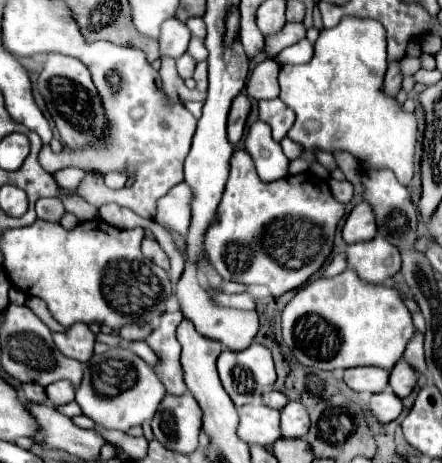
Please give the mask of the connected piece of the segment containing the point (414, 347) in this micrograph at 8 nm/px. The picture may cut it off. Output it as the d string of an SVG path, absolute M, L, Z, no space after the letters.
M420 333L414 335L414 339L408 343L406 347L406 353L404 353L404 359L418 371L418 373L424 373L426 371L426 363L424 363L424 337Z

